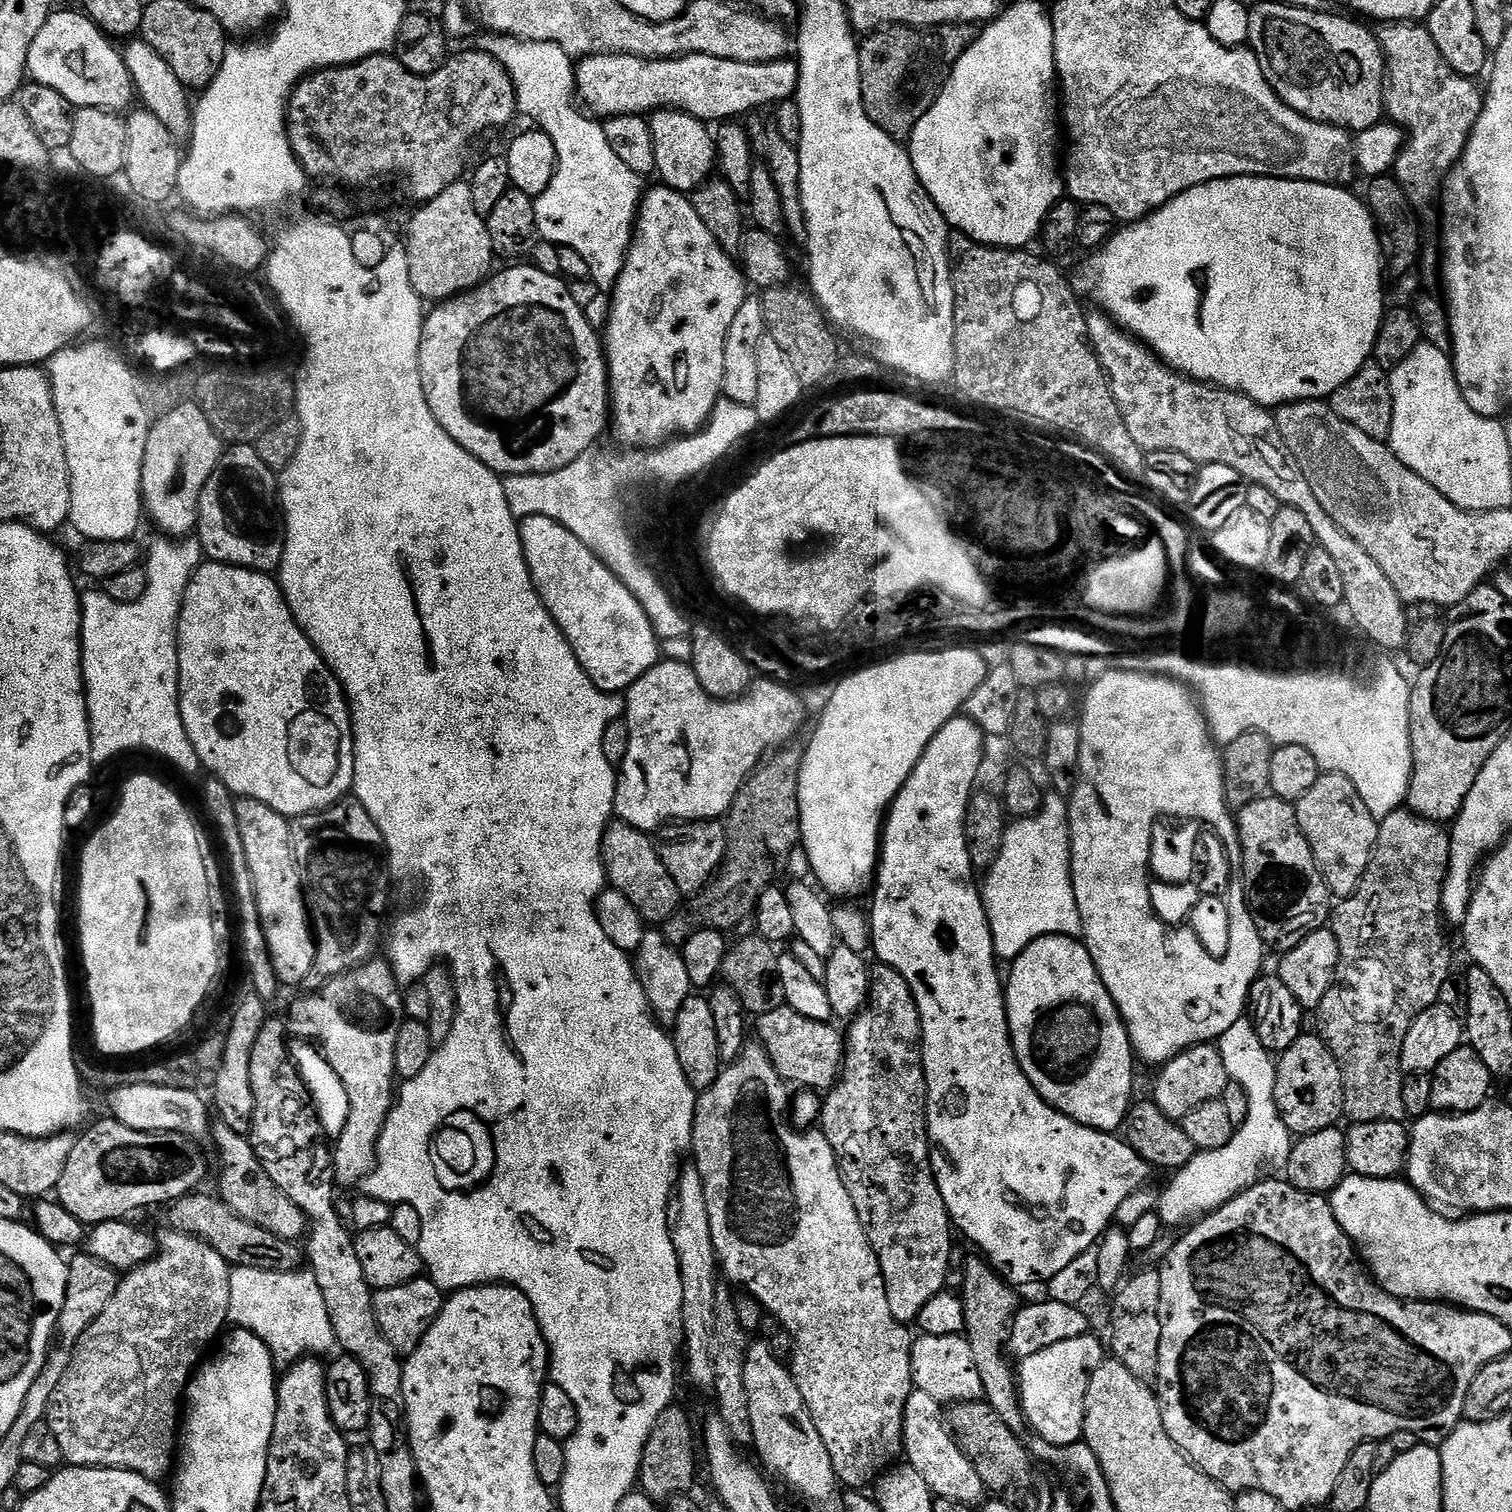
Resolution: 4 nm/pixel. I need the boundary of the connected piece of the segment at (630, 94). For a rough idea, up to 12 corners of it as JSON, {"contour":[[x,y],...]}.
{"contour":[[586,56],[597,117],[740,118],[796,95],[800,65]]}

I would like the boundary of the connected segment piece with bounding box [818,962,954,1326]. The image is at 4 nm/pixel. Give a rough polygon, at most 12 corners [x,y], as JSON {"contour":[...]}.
{"contour":[[873,963],[818,1124],[890,1314],[945,1291],[924,1035]]}

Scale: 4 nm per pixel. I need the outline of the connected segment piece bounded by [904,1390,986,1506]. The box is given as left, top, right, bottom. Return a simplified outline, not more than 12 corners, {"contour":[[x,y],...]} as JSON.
{"contour":[[913,1390],[904,1456],[933,1497],[985,1499],[941,1404]]}

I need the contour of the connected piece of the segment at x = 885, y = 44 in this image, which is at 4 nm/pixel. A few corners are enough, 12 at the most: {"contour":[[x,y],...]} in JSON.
{"contour":[[974,24],[881,28],[860,44],[864,109],[904,142]]}

